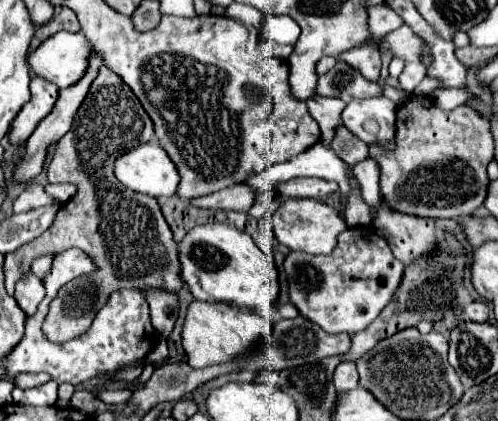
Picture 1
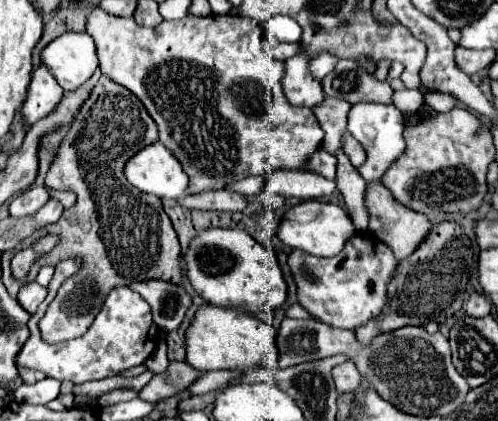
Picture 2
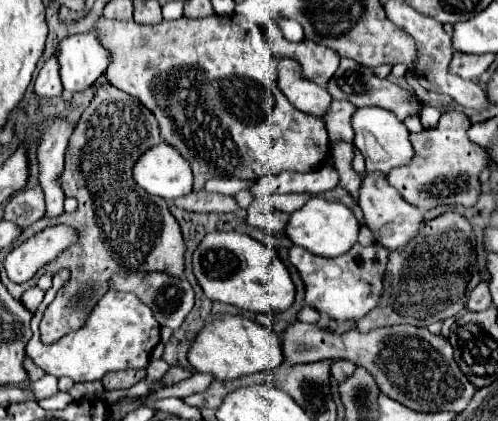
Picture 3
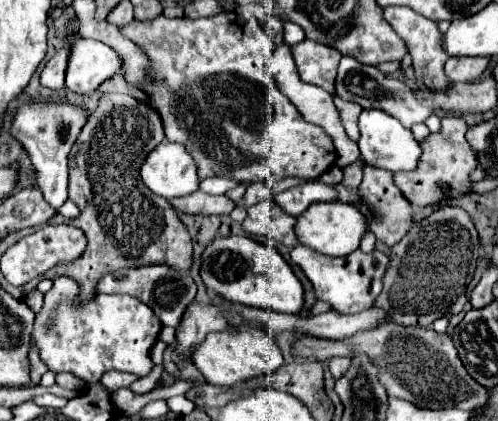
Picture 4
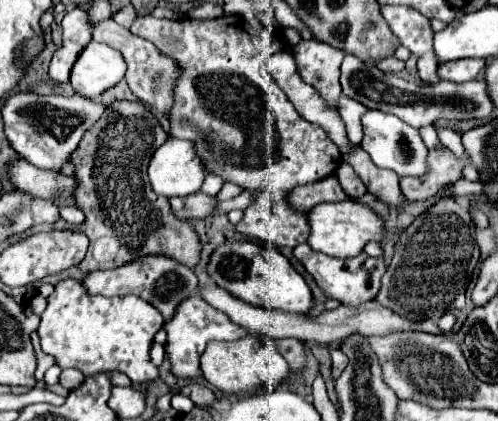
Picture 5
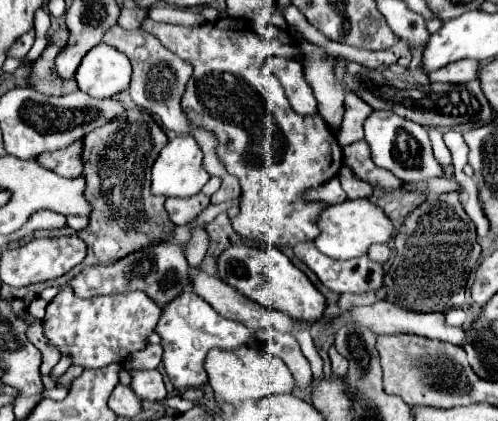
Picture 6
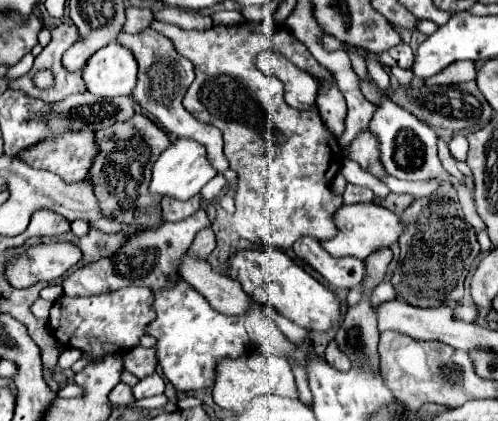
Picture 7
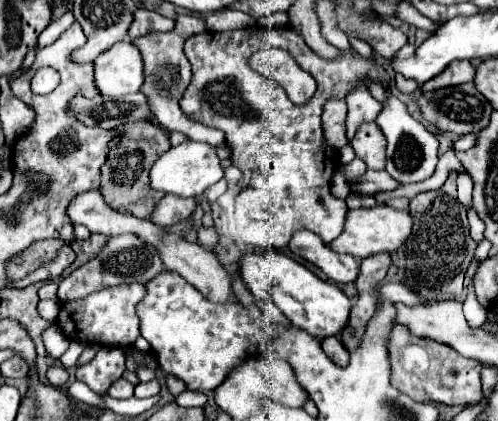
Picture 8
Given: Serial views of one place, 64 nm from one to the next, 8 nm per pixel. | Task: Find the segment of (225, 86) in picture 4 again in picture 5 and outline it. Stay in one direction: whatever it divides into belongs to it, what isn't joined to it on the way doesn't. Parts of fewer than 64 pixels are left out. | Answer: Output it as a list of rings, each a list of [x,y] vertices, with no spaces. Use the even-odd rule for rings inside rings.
[[[140,16],[130,30],[152,40],[182,68],[176,108],[172,108],[172,136],[192,140],[212,174],[250,190],[256,199],[244,211],[236,230],[276,246],[294,248],[306,242],[310,236],[308,216],[294,210],[286,198],[300,184],[332,176],[342,154],[318,124],[306,122],[294,112],[274,78],[260,74],[262,64],[274,52],[284,50],[286,42],[274,28],[260,24],[256,32],[240,16],[174,22]]]

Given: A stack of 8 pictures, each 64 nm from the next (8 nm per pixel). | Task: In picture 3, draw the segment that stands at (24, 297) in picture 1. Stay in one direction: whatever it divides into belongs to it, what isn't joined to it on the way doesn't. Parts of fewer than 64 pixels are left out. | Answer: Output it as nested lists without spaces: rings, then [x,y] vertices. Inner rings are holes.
[[[36,286],[36,288],[30,288],[28,292],[24,292],[24,296],[22,296],[22,304],[24,304],[30,312],[34,312],[34,310],[38,308],[38,304],[42,302],[42,298],[44,298],[44,292]]]

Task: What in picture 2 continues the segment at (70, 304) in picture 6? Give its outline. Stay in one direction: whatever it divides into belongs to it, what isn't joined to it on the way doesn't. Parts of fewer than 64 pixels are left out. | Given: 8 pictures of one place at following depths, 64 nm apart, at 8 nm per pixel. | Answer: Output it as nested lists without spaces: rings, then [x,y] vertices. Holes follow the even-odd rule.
[[[74,258],[64,260],[64,262],[60,262],[56,266],[54,278],[52,278],[52,282],[48,286],[48,296],[40,304],[36,314],[32,314],[32,318],[28,322],[30,338],[22,346],[22,350],[18,354],[18,366],[28,366],[28,368],[34,368],[34,370],[40,370],[46,376],[56,378],[56,380],[70,380],[74,384],[82,384],[82,382],[90,382],[90,380],[116,376],[122,370],[128,370],[132,366],[144,364],[150,358],[150,354],[156,350],[156,346],[158,346],[160,330],[152,322],[148,302],[140,300],[140,294],[132,292],[130,288],[114,288],[114,290],[110,290],[110,294],[106,296],[100,312],[96,314],[96,318],[94,318],[94,322],[92,322],[92,326],[88,328],[86,334],[82,334],[78,338],[72,338],[72,340],[66,340],[66,342],[60,342],[60,344],[42,342],[38,322],[44,316],[48,304],[56,296],[56,292],[62,286],[62,282],[66,278],[70,278],[74,272],[78,272],[78,268],[80,268],[80,262],[74,260]]]

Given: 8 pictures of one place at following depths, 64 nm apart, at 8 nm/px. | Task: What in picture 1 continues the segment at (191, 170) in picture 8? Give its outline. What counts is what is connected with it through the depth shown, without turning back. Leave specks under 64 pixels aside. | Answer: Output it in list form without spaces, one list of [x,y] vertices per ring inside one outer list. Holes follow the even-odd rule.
[[[154,140],[116,160],[116,178],[126,188],[148,196],[176,196],[180,174],[166,150]]]

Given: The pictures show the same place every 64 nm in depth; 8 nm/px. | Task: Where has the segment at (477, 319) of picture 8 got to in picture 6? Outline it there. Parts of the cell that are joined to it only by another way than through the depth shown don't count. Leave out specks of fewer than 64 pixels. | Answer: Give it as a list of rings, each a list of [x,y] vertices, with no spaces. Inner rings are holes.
[[[451,308],[445,316],[446,323],[452,326],[462,326],[466,319],[465,312],[460,308]]]

